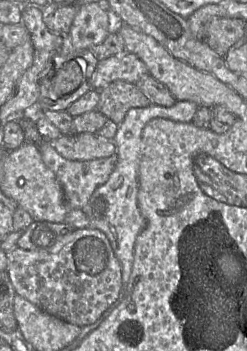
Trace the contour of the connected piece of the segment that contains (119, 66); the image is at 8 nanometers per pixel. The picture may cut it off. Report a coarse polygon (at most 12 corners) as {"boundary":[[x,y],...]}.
{"boundary":[[125,51],[98,61],[92,88],[136,84],[149,71]]}

